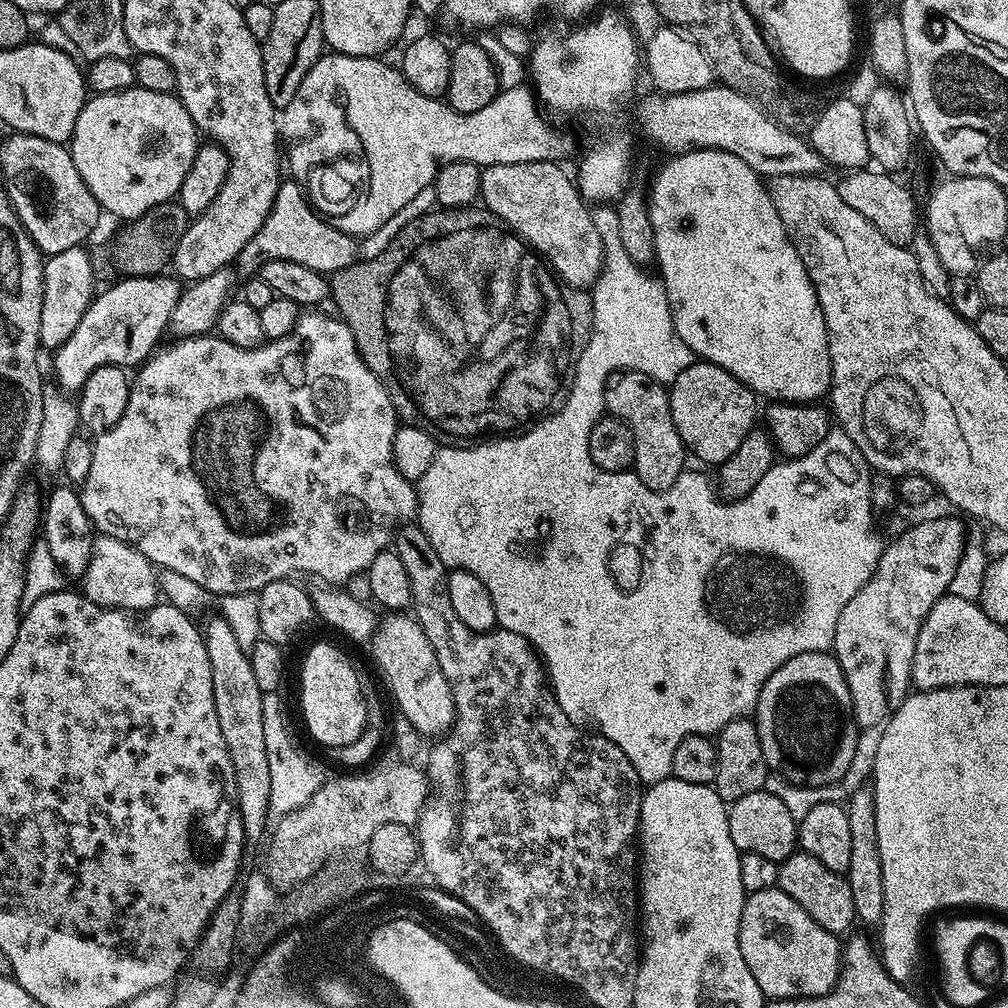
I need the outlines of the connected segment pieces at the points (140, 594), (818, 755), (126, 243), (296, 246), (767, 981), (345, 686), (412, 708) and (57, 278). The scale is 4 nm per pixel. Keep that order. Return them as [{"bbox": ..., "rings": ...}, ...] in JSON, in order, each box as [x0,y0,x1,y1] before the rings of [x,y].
[{"bbox":[82,535,161,614],"rings":[[[97,535],[92,542],[90,566],[82,577],[82,591],[90,602],[103,608],[119,608],[129,614],[143,614],[161,599],[157,569],[138,549],[113,536]]]},{"bbox":[754,651,858,788],"rings":[[[831,651],[803,652],[794,658],[790,658],[782,666],[778,666],[778,670],[774,670],[774,674],[770,674],[770,678],[766,678],[766,682],[758,694],[754,719],[758,736],[762,742],[762,752],[766,758],[769,769],[771,769],[775,775],[777,772],[778,775],[785,776],[792,784],[805,784],[808,788],[824,788],[827,784],[836,784],[851,770],[852,763],[856,760],[856,732],[858,733],[858,725],[856,719],[852,716],[850,686],[846,686],[846,678],[842,674],[842,666],[837,662],[835,655],[833,655]]]},{"bbox":[112,202,190,277],"rings":[[[169,202],[159,204],[150,209],[146,214],[136,217],[135,220],[125,223],[124,229],[116,236],[116,241],[112,244],[112,260],[116,263],[116,268],[120,271],[121,277],[130,276],[159,276],[172,263],[172,255],[182,238],[182,234],[188,229],[190,217],[179,202]]]},{"bbox":[234,178,357,278],"rings":[[[288,178],[281,183],[274,198],[274,206],[270,214],[266,214],[266,222],[262,222],[262,230],[258,230],[258,234],[246,242],[234,261],[234,268],[239,275],[241,272],[241,277],[247,278],[257,275],[266,262],[285,260],[310,266],[310,270],[331,274],[356,263],[357,259],[357,241],[342,230],[330,226],[312,207],[304,189],[295,180]]]},{"bbox":[738,887,841,1000],"rings":[[[778,887],[745,895],[738,946],[742,946],[742,958],[746,958],[746,966],[750,966],[754,982],[758,982],[758,990],[762,990],[768,1000],[825,996],[840,977],[841,937],[822,930],[790,894]]]},{"bbox":[300,644,370,750],"rings":[[[316,644],[304,656],[304,665],[300,668],[300,712],[304,715],[304,724],[308,732],[320,744],[325,744],[328,750],[350,746],[358,734],[368,727],[370,717],[368,708],[364,705],[364,692],[360,689],[360,676],[356,668],[344,657],[340,648],[332,644]]]},{"bbox":[370,614,456,737],"rings":[[[408,614],[385,616],[388,617],[385,620],[383,617],[376,625],[370,648],[384,675],[384,684],[396,703],[395,711],[405,715],[413,730],[419,732],[421,737],[443,737],[451,732],[452,723],[456,720],[456,707],[446,682],[446,674],[442,674],[442,666],[438,666],[438,658],[415,618]]]},{"bbox":[40,247,96,350],"rings":[[[87,247],[62,250],[44,261],[44,293],[42,294],[42,322],[40,323],[41,349],[55,350],[74,334],[82,314],[91,306],[96,288],[96,276],[92,273],[92,260]]]}]

